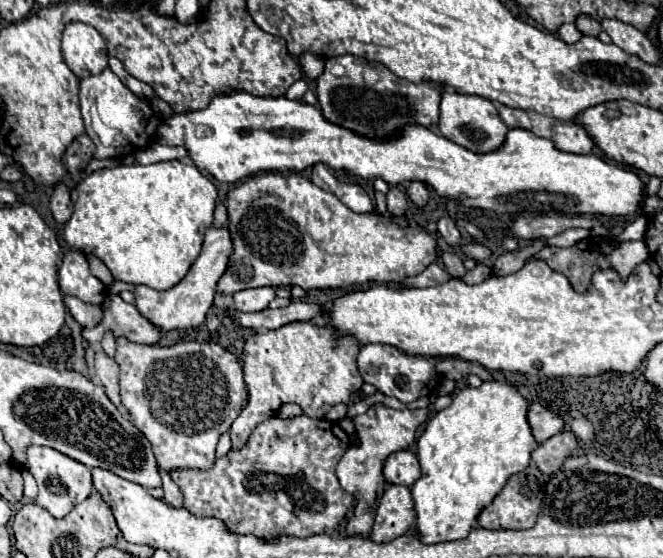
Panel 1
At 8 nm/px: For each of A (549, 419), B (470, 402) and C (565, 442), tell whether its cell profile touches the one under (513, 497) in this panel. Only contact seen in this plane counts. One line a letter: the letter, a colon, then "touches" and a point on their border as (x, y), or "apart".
A: apart
B: touches (500, 491)
C: touches (538, 469)

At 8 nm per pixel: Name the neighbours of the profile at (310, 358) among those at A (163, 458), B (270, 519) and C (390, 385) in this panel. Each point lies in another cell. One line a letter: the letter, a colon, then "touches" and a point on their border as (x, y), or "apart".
A: touches (247, 391)
B: touches (252, 431)
C: touches (357, 365)

